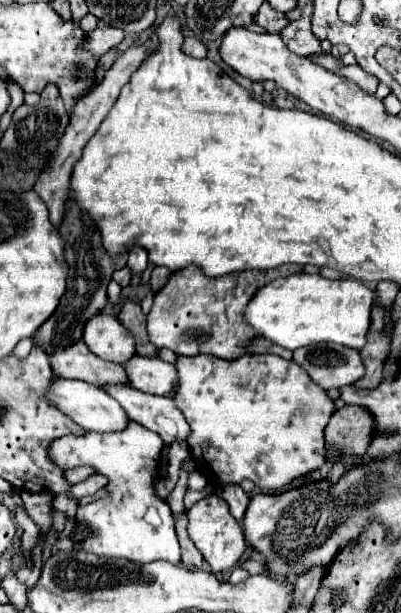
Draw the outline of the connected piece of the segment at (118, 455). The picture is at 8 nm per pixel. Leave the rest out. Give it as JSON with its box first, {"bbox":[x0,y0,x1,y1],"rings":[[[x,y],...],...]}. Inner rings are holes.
{"bbox":[48,420,182,564],"rings":[[[130,420],[128,426],[120,432],[86,430],[84,434],[68,434],[68,436],[62,436],[62,438],[56,438],[50,442],[48,456],[58,468],[68,470],[68,468],[78,468],[78,466],[92,466],[96,470],[96,474],[102,474],[108,480],[106,490],[110,494],[88,506],[78,508],[78,512],[76,512],[78,526],[82,530],[86,530],[86,536],[78,542],[78,546],[84,552],[92,552],[92,554],[106,556],[106,558],[124,558],[124,560],[138,562],[138,564],[148,564],[148,562],[156,562],[156,560],[166,560],[170,564],[182,562],[172,510],[170,510],[168,502],[156,494],[156,488],[154,488],[156,480],[160,480],[158,466],[160,466],[162,448],[164,448],[162,438],[134,420]]]}

